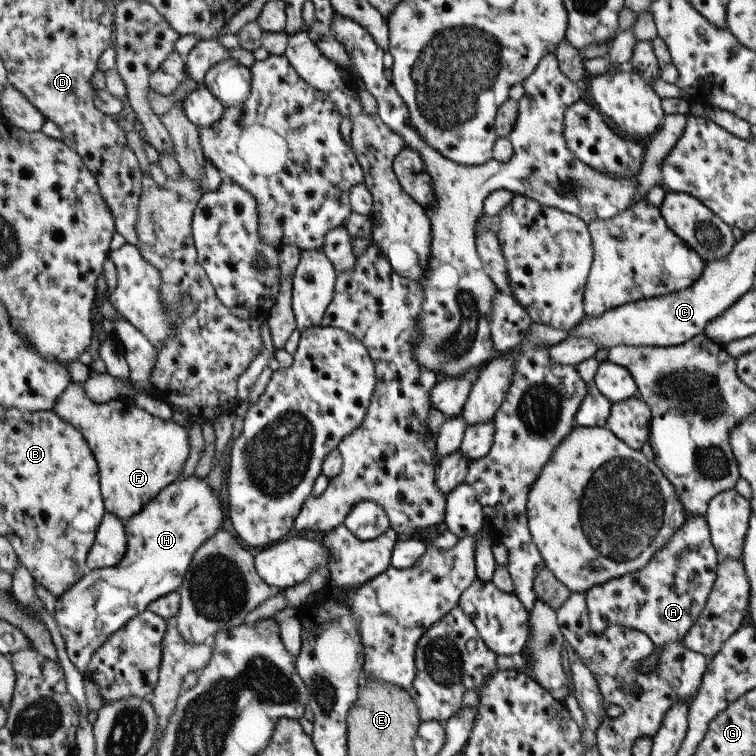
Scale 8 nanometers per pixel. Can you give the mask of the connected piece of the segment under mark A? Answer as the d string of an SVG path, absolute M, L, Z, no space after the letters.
M688 514L683 524L669 537L667 544L651 556L651 560L644 568L612 578L603 584L596 584L584 592L590 629L598 635L611 626L622 626L647 635L654 644L654 650L638 666L638 671L646 673L656 665L656 656L662 646L683 638L699 616L715 580L715 568L717 568L717 554L710 543L705 517Z

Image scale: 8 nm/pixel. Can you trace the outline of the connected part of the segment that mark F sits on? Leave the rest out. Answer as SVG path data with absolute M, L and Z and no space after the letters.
M71 381L55 399L51 411L61 421L75 426L83 436L96 463L105 512L122 522L177 480L183 463L187 461L189 446L183 425L145 412L128 396L95 404L87 398L80 382Z

